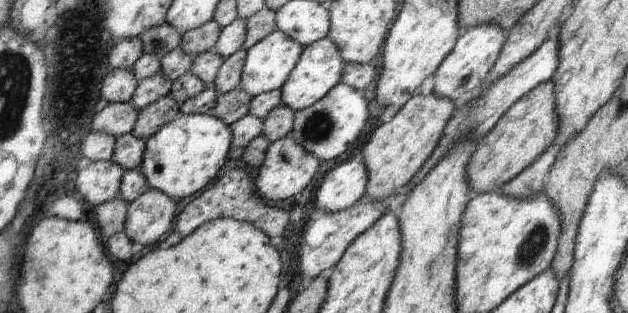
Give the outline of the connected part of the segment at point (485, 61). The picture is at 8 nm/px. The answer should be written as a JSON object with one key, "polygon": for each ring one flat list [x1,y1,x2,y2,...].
{"polygon":[[495,24,479,25,460,34,453,50,434,72,432,93,435,96,449,99,455,106,454,101,459,96,463,96,465,92,469,92,469,90,473,90,473,88,484,83,484,78,497,62,506,37,506,32,503,32]]}

